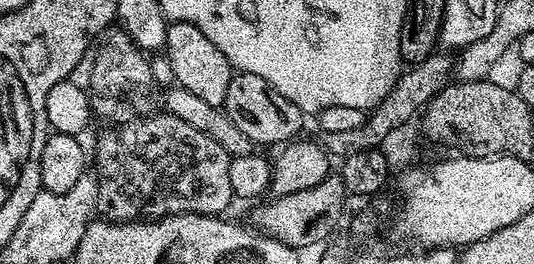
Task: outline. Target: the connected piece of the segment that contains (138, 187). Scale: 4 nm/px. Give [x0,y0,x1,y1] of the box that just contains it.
[93,113,233,221]

